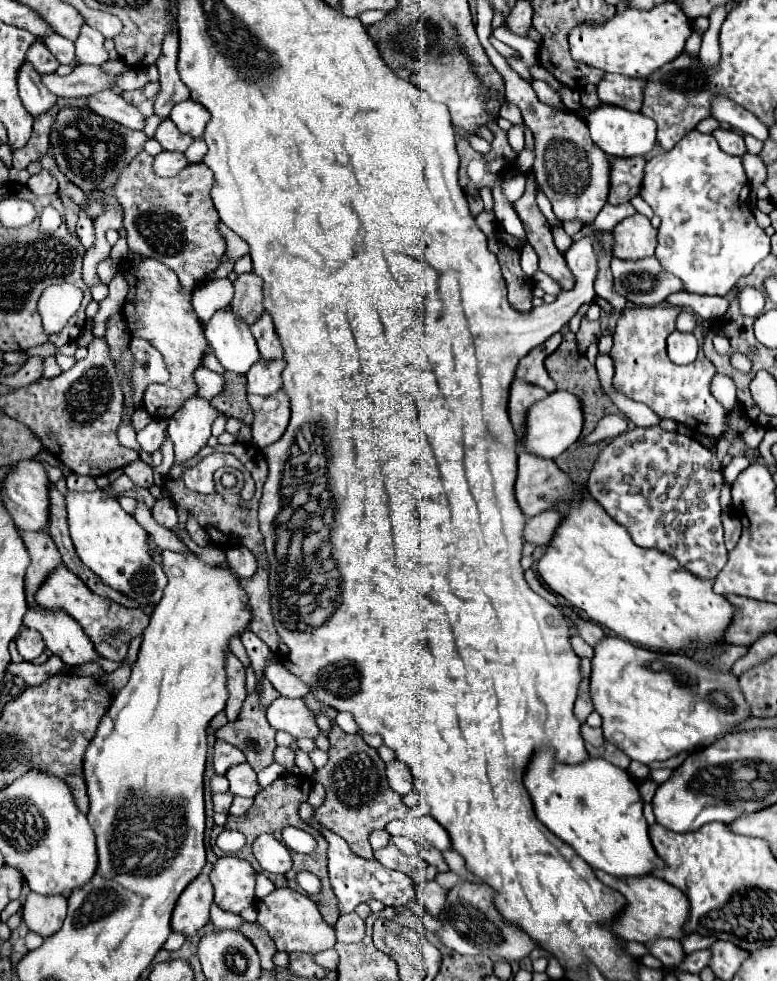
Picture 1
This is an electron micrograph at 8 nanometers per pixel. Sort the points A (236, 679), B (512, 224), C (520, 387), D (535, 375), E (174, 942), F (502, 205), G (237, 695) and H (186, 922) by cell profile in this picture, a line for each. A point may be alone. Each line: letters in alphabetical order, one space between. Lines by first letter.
A G
B F
C
D
E
H

